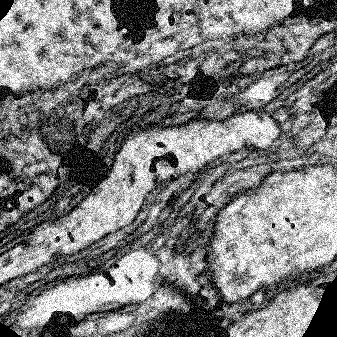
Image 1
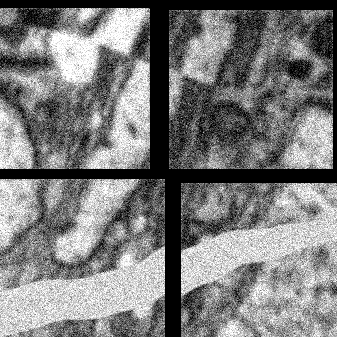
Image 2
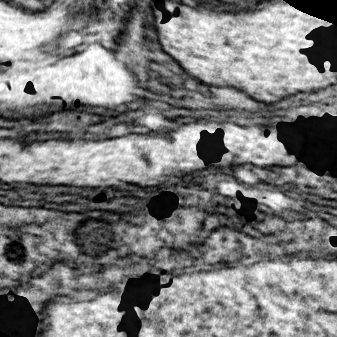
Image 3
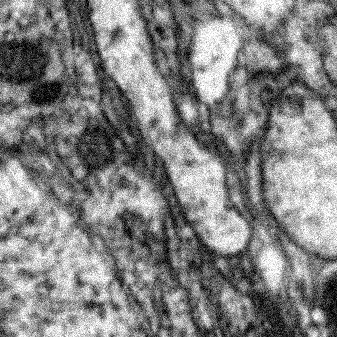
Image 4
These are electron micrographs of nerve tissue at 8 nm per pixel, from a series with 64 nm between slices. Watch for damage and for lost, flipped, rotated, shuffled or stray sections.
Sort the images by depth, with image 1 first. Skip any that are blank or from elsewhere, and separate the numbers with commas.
1, 2, 3, 4

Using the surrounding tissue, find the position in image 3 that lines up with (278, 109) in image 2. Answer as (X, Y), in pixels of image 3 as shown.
(64, 279)

